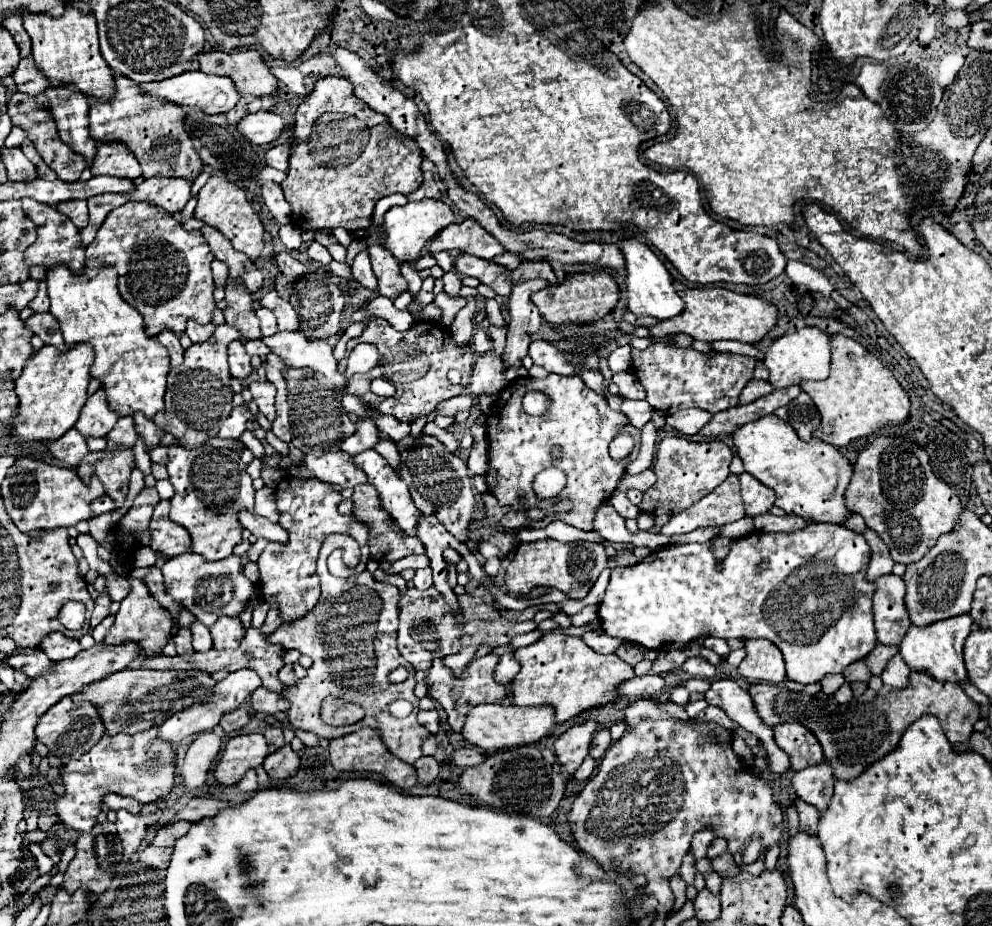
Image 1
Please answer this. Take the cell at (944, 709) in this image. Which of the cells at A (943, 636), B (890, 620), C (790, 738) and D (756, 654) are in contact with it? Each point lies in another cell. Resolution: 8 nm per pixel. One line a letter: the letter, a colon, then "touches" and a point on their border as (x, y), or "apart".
A: touches (935, 678)
B: apart
C: touches (809, 733)
D: touches (767, 682)

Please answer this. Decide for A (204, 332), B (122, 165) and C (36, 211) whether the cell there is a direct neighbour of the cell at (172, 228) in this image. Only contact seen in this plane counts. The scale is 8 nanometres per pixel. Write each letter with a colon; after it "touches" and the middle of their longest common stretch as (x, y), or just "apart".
A: touches (196, 322)
B: apart
C: touches (85, 260)

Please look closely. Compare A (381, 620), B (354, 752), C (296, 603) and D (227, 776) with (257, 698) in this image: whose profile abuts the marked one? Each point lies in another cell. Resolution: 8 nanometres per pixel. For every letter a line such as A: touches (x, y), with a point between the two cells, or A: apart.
A: touches (288, 702)
B: apart
C: apart
D: apart

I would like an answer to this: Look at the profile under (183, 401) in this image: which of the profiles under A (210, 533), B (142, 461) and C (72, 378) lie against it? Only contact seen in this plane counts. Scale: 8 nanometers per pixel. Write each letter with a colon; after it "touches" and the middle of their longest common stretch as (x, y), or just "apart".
A: touches (189, 448)
B: apart
C: apart

